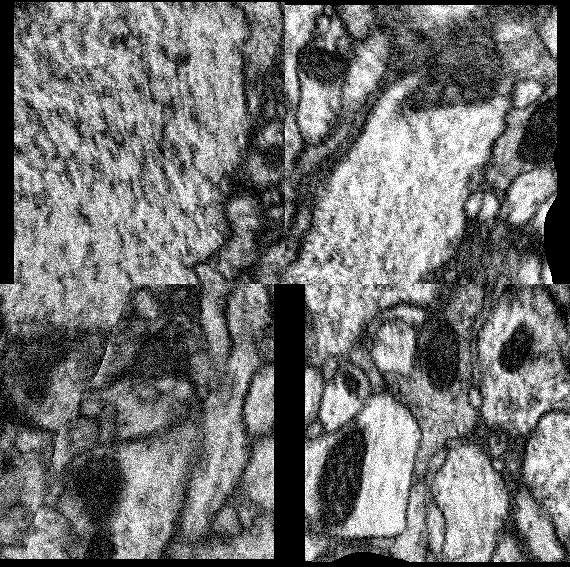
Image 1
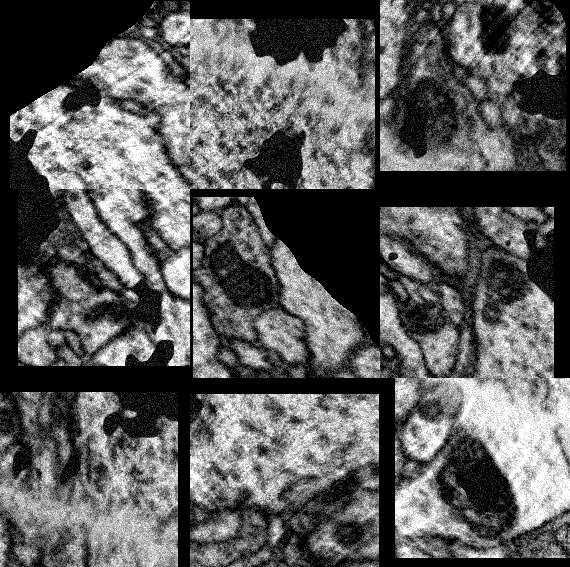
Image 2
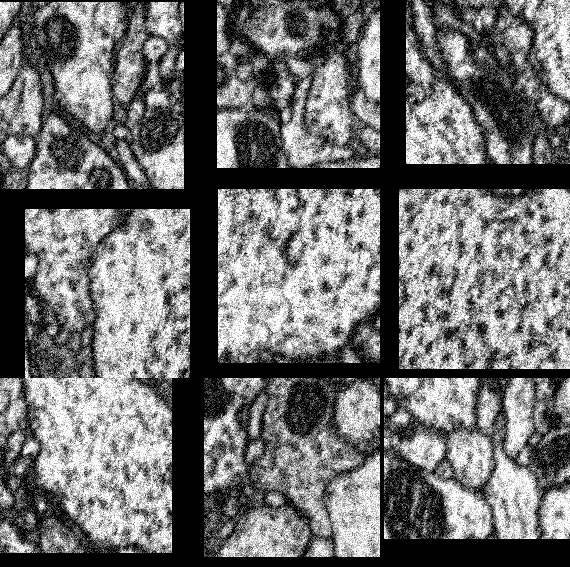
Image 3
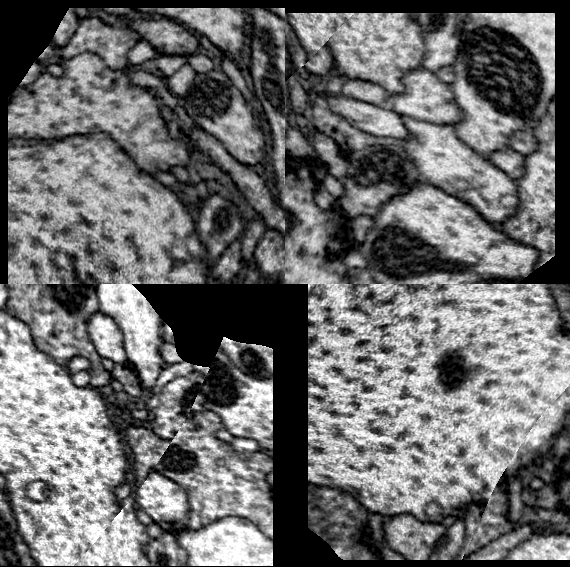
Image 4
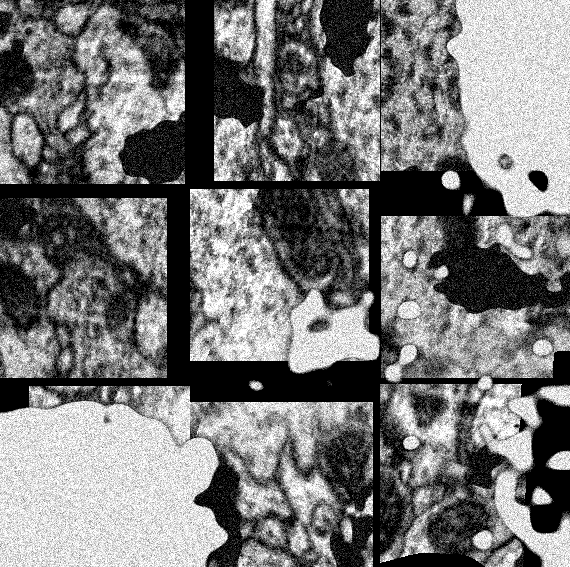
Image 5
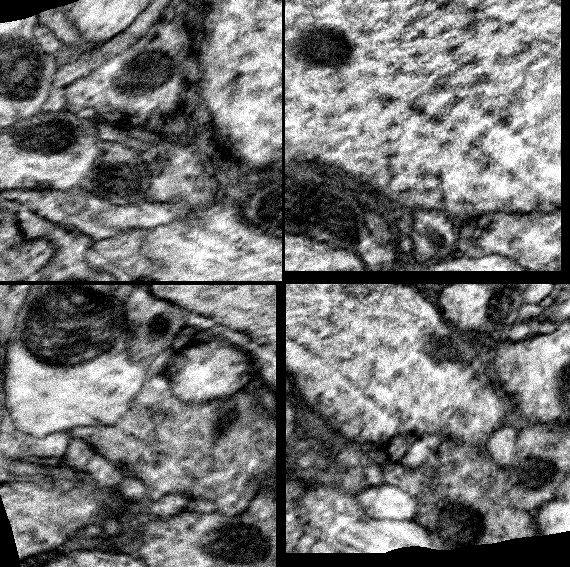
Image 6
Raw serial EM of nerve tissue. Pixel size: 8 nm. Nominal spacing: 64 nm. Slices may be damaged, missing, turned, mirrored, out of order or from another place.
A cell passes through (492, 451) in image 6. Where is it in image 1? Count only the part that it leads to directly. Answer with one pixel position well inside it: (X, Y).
(528, 91)

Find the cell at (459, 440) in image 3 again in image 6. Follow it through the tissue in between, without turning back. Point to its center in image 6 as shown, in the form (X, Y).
(119, 254)

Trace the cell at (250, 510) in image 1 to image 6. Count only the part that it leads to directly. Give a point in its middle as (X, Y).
(15, 297)

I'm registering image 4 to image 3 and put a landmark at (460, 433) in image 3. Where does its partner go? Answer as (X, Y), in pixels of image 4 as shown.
(402, 74)

